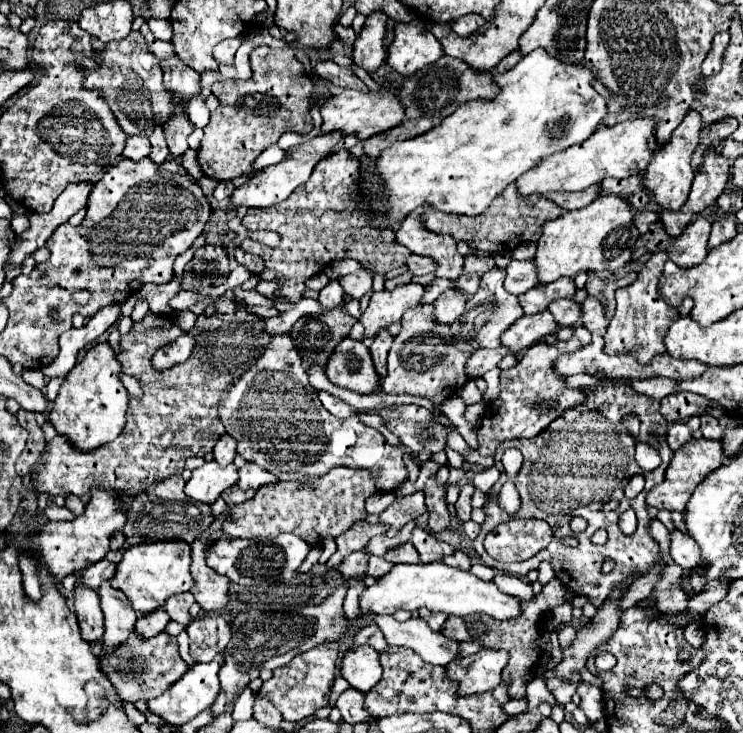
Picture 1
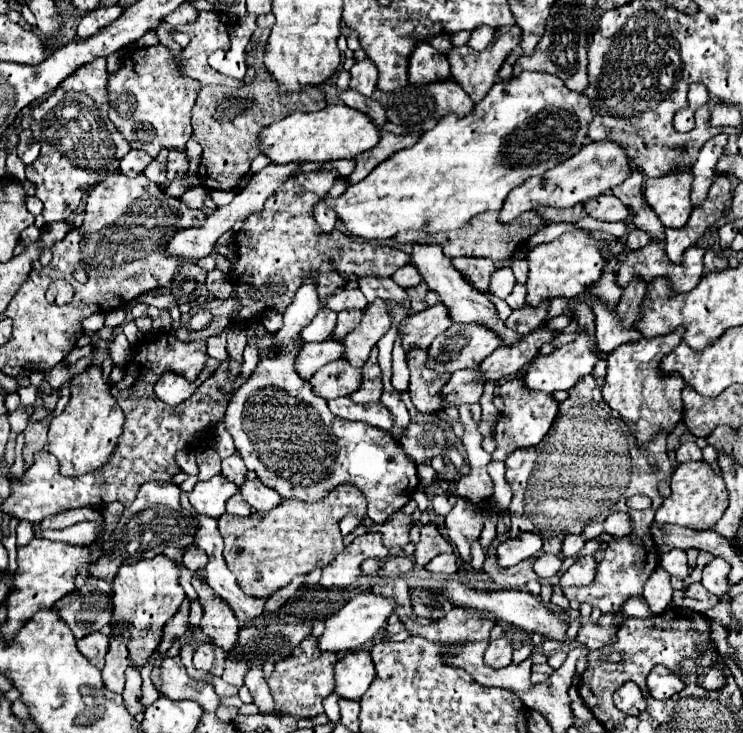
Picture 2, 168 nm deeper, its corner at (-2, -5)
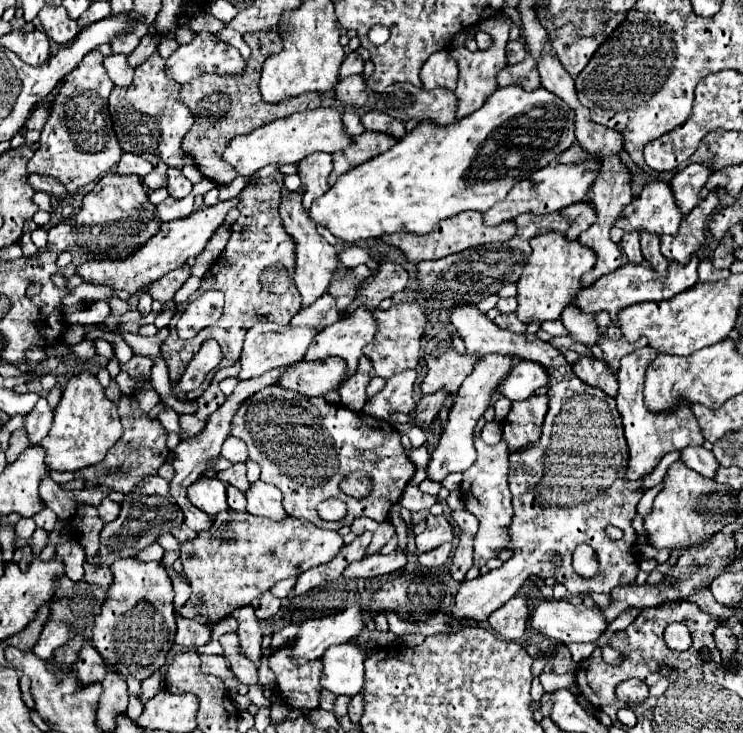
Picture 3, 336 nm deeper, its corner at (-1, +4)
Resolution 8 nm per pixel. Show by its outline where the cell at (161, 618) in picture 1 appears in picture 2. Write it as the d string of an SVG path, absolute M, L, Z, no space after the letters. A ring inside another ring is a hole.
M128 668L126 672L126 690L124 690L124 704L126 710L136 716L140 712L144 712L144 706L140 704L140 692L142 692L142 678L140 672L136 672L134 668Z

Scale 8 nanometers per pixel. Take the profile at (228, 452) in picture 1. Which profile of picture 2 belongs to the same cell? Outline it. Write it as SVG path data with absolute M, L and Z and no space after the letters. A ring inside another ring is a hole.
M238 452L232 454L230 458L222 460L222 476L224 476L228 482L232 482L232 484L242 486L244 480L246 480L246 472L248 472L248 470L246 470L244 460L240 458Z

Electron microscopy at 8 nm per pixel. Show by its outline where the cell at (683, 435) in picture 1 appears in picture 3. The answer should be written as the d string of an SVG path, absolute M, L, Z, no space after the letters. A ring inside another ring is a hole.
M685 447L681 451L681 461L705 477L713 477L717 471L717 465L719 465L717 459L711 455L711 451L707 451L703 447Z

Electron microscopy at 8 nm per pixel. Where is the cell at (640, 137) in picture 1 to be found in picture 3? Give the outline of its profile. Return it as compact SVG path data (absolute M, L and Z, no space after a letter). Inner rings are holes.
M587 159L583 163L573 163L573 165L551 163L551 165L535 171L533 175L529 175L527 179L523 179L521 183L517 183L509 191L509 195L505 197L503 203L497 203L495 207L491 207L483 215L485 225L499 225L503 221L515 219L519 213L525 213L525 211L531 211L531 213L537 213L537 215L551 213L551 211L561 211L563 207L567 207L571 203L577 203L577 201L587 199L587 193L591 189L591 183L599 177L599 167L601 167L599 161Z

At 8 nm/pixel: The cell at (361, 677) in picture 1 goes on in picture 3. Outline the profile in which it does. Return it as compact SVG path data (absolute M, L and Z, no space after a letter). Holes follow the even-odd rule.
M341 643L323 653L321 687L335 695L357 695L363 689L365 653L355 643Z

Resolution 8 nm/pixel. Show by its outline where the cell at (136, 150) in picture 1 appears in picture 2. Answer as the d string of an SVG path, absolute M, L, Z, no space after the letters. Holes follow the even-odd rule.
M130 150L122 160L120 160L120 172L130 176L130 178L136 178L138 174L142 174L146 170L146 166L152 162L152 158L146 154L146 152L140 152L140 150Z

